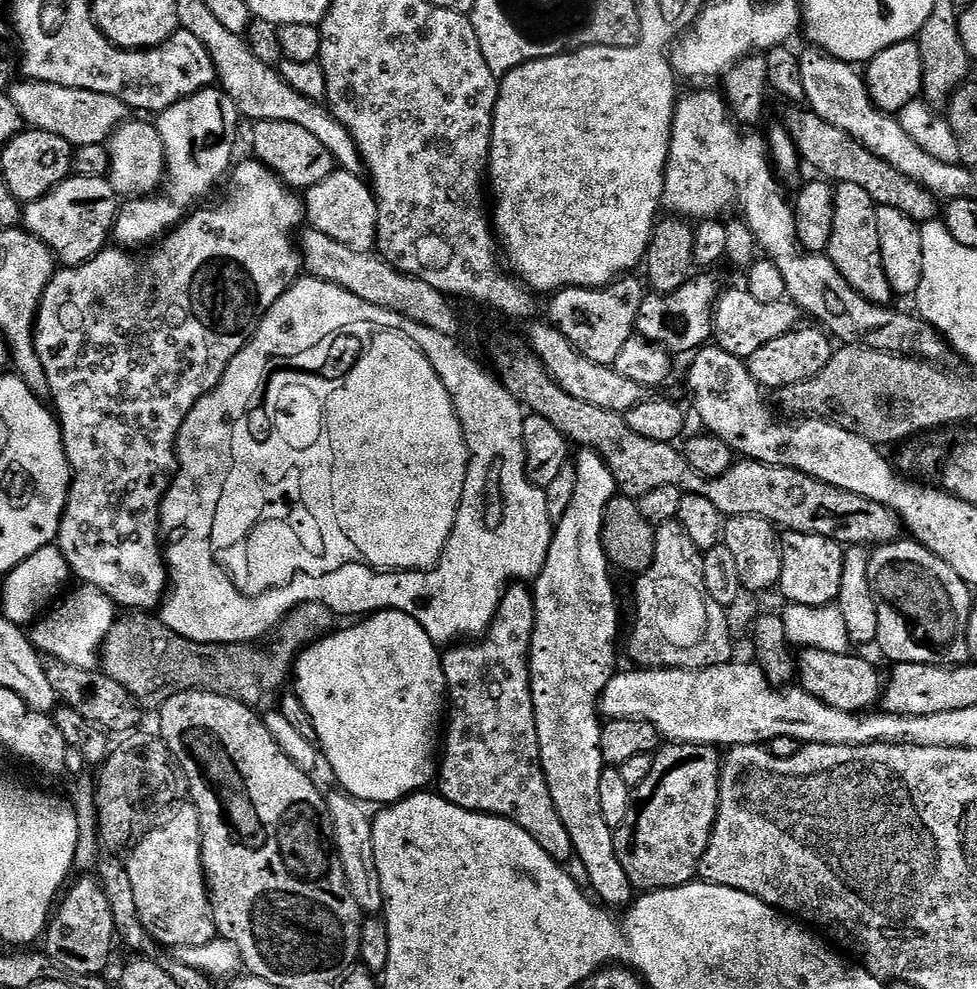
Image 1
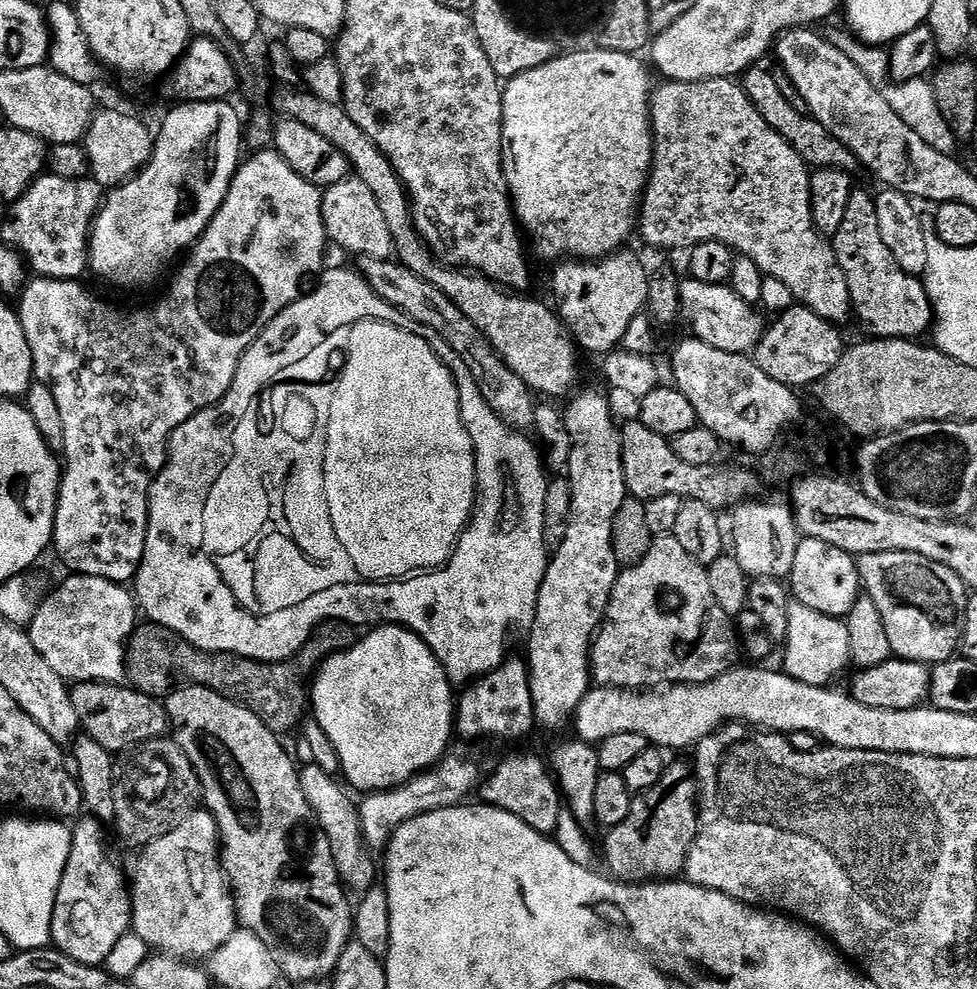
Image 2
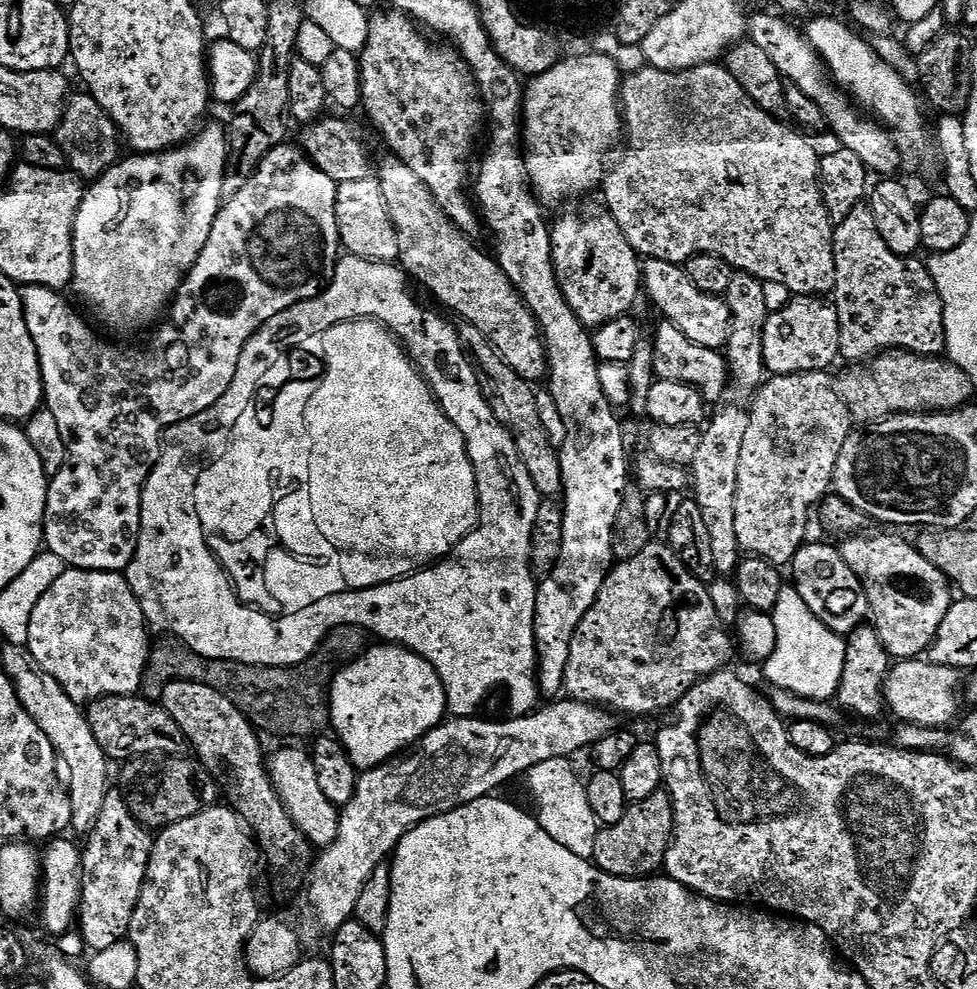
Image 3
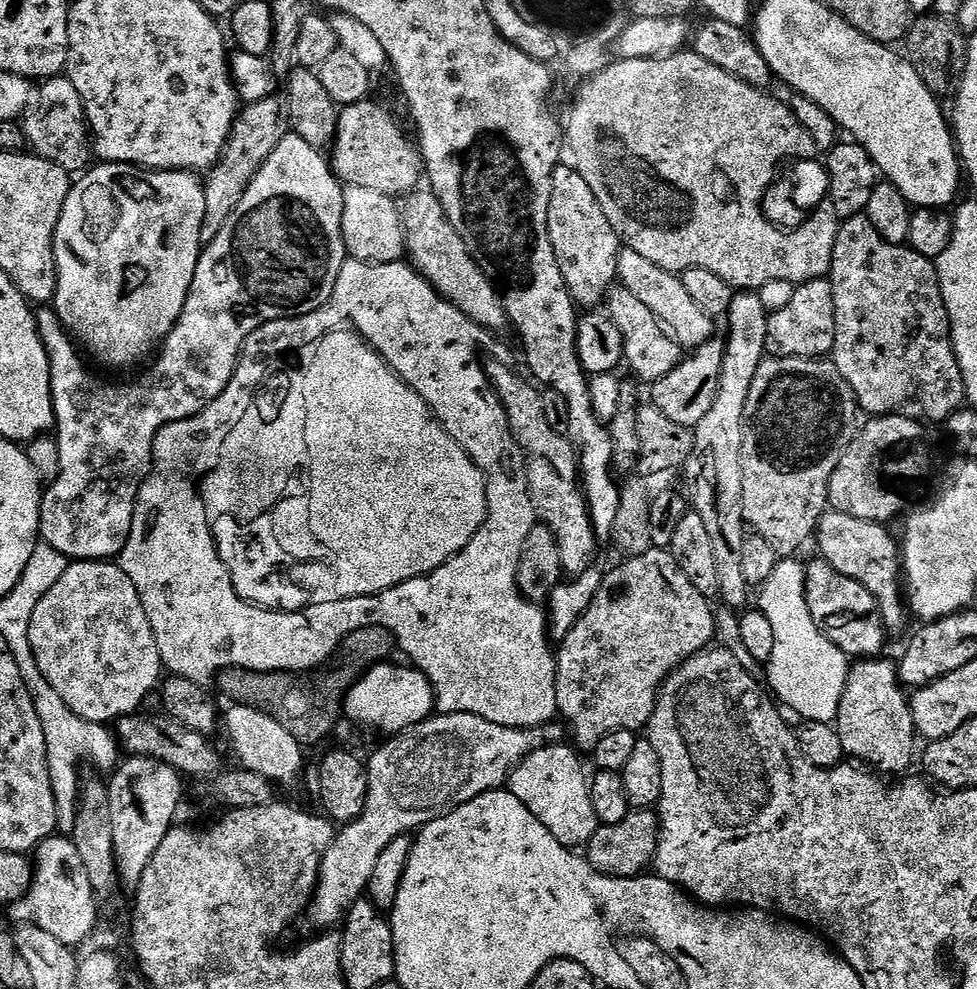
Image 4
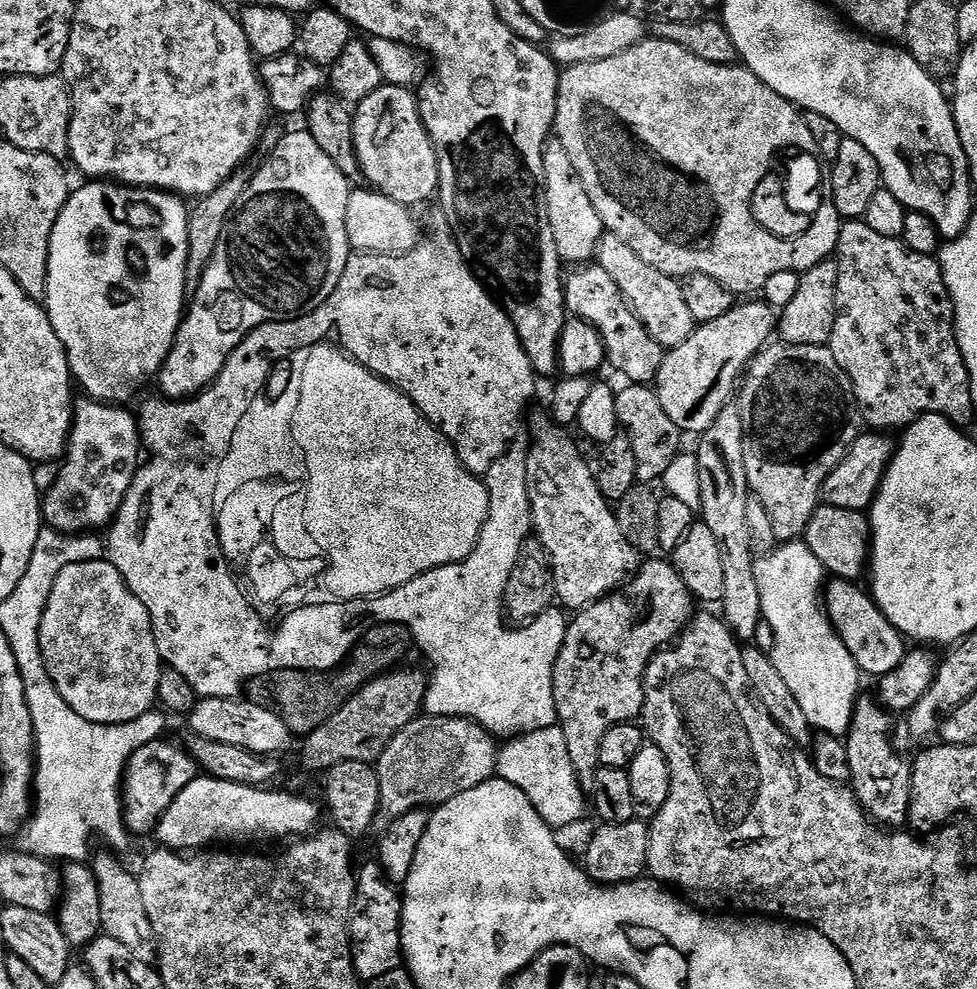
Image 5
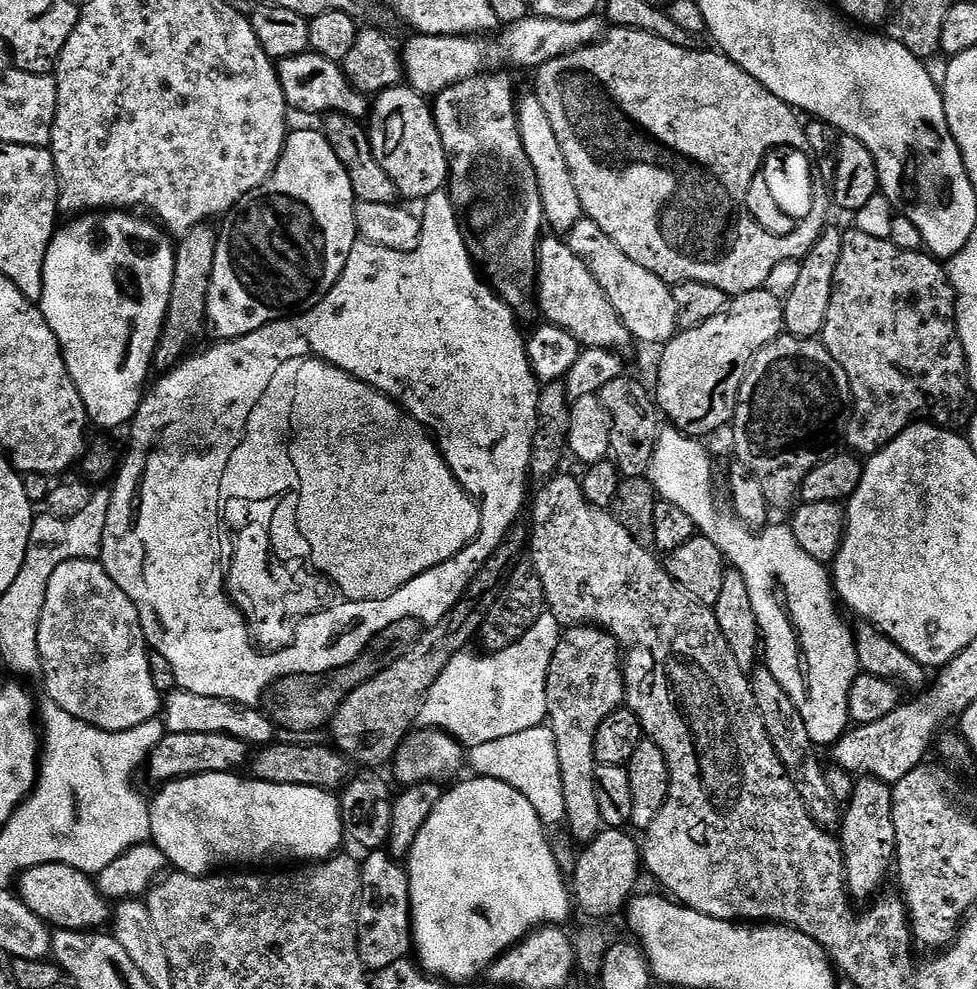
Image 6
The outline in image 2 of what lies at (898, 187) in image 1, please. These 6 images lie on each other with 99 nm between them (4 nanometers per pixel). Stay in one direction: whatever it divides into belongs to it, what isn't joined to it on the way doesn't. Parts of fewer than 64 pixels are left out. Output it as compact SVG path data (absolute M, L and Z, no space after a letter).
M753 66L743 73L742 87L750 98L750 102L754 102L758 114L762 114L762 118L766 118L766 122L770 122L770 126L774 126L774 130L778 130L778 134L782 134L782 138L786 138L786 142L790 142L790 146L794 146L794 150L804 159L805 164L813 169L837 168L850 173L857 171L858 165L854 153L838 138L832 137L826 127L816 121L813 116L805 114L803 111L800 113L792 105L793 101L790 97L782 94L776 76L768 73L764 66Z

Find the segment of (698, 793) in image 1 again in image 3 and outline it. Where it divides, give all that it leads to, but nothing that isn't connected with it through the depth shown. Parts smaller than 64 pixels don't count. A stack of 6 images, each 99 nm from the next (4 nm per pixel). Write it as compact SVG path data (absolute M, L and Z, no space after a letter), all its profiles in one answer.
M667 791L655 792L650 794L650 798L646 798L642 802L629 804L622 822L599 829L592 860L596 867L601 868L603 872L611 876L624 876L628 880L651 877L653 874L659 873L663 867L665 852L672 840L672 830L673 812L670 797Z

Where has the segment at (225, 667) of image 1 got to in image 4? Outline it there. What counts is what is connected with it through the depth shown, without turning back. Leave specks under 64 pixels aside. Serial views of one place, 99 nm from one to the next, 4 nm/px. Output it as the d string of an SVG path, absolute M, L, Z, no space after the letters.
M359 628L340 643L336 653L330 657L327 664L321 667L307 672L255 672L249 668L225 668L223 672L219 673L218 685L220 684L221 694L226 699L232 700L228 702L233 705L241 704L250 710L258 710L262 714L274 718L274 722L278 722L278 726L286 726L286 730L290 730L290 734L294 734L294 738L298 738L298 742L302 746L320 744L335 730L340 716L342 720L342 705L347 700L348 692L355 686L356 681L365 672L369 672L375 664L391 661L392 652L396 651L396 639L384 628Z

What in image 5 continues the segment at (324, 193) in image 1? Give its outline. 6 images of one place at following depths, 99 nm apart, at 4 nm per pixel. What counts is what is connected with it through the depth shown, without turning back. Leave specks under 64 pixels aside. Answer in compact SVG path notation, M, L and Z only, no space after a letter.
M353 187L346 202L346 234L349 249L383 256L401 256L412 252L422 239L422 233L416 229L416 220L412 217L412 212L413 209L409 205L394 202L394 198L386 198L371 187Z

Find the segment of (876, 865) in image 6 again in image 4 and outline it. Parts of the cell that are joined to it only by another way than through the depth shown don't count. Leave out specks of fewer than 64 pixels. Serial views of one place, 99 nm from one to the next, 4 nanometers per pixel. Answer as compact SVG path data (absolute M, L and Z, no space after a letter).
M860 658L849 667L848 682L844 687L840 710L834 725L841 736L845 757L877 773L896 778L907 773L912 759L915 756L917 759L918 733L912 705L901 685L897 665L884 659Z

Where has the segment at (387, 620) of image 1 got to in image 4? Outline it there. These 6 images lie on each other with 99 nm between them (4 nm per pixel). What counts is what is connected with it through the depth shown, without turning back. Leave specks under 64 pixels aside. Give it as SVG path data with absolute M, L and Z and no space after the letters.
M396 663L375 664L356 681L342 705L347 719L349 716L354 723L361 724L364 728L373 728L376 732L395 734L404 732L433 715L436 707L436 690L426 673L415 666L403 668Z

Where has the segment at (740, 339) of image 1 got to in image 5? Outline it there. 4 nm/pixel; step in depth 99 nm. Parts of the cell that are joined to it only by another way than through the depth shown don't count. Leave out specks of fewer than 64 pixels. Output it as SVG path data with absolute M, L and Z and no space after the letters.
M605 231L597 243L594 260L602 266L602 270L606 270L606 274L610 274L610 278L614 278L618 290L622 290L622 298L626 298L633 314L639 318L642 326L646 326L654 342L658 342L666 350L677 348L696 331L698 325L682 298L679 279L662 274L662 270L654 270L654 266L642 262L642 258L638 258L638 254L634 254L634 250L630 250L630 246L622 242L622 238Z

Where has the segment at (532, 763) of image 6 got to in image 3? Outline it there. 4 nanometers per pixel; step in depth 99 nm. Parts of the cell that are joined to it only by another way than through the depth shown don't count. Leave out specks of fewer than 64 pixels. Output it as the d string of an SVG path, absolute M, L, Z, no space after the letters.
M552 758L540 762L528 771L526 781L528 780L528 790L537 808L537 820L550 834L550 838L583 860L592 860L600 825L586 796L585 783L576 776L572 763L570 758Z

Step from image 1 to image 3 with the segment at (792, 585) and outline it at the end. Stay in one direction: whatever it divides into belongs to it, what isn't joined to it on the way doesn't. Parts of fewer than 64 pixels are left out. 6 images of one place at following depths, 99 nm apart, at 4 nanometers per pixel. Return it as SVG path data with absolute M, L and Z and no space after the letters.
M805 542L797 550L790 565L791 583L802 594L802 602L810 606L810 614L818 618L834 634L848 637L854 629L861 627L869 619L868 595L854 570L846 566L839 547L828 544Z

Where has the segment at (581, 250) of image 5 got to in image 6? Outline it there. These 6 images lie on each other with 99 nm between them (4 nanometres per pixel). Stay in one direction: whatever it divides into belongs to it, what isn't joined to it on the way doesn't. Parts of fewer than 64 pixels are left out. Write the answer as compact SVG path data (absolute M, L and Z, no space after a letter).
M528 94L519 97L516 117L522 150L526 150L526 158L530 158L530 166L534 168L534 178L538 178L547 227L553 233L566 234L584 216L584 211L578 198L578 190L574 190L570 166L566 166L566 154L562 154L562 146L558 146L558 138L554 135L554 126L550 126L550 114L546 114L546 109L542 107L542 102L538 102L535 94Z

